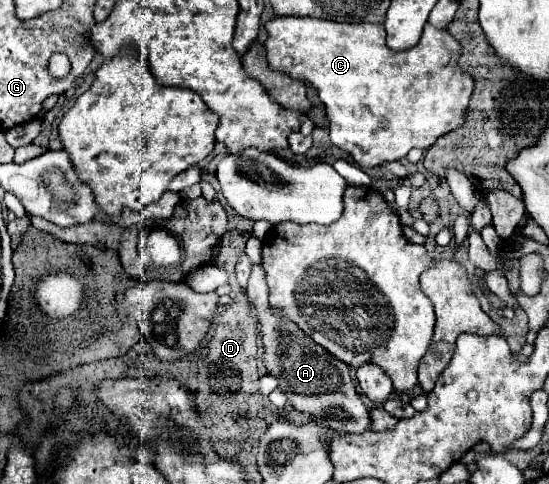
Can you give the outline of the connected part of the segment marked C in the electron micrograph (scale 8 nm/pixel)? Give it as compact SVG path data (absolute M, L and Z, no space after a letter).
M274 17L266 23L266 53L270 67L310 81L320 93L330 119L330 139L346 151L362 169L372 169L388 161L398 161L414 147L430 149L438 137L464 125L468 103L474 91L470 73L458 67L460 43L444 29L426 25L414 49L392 51L386 47L384 25L376 23L332 23L312 17Z

